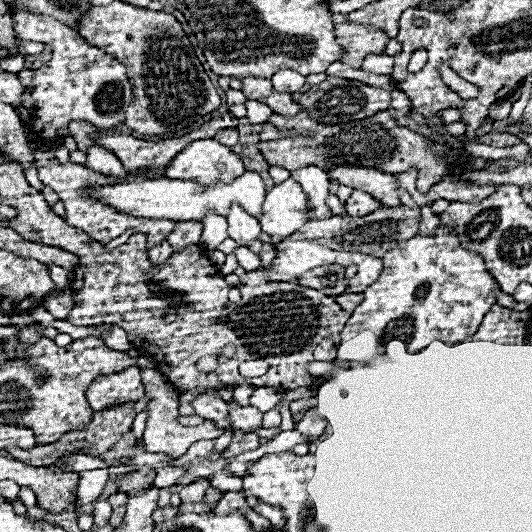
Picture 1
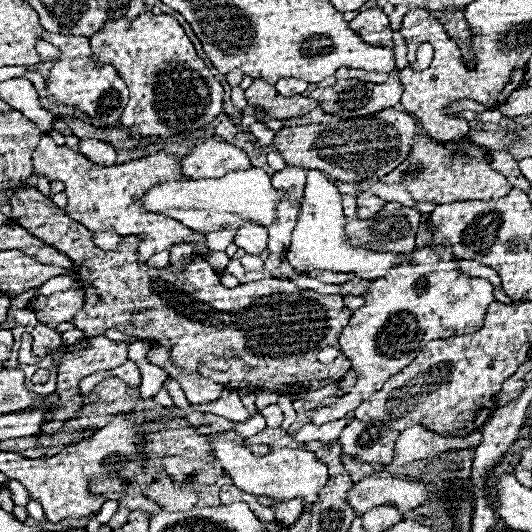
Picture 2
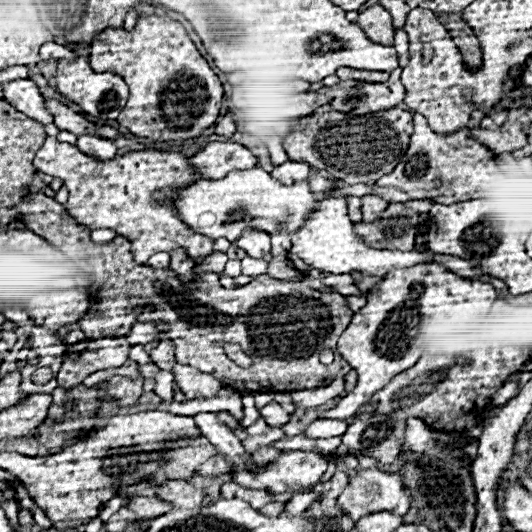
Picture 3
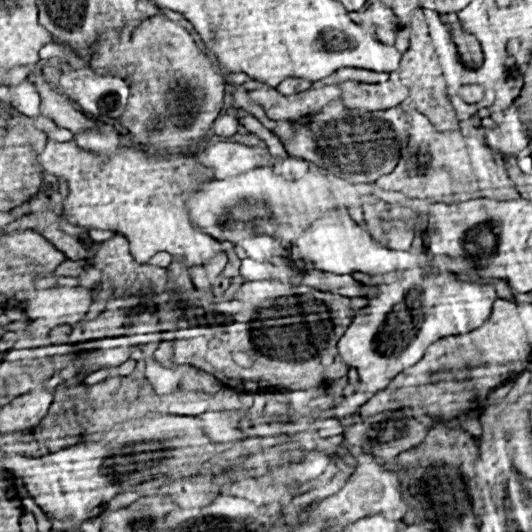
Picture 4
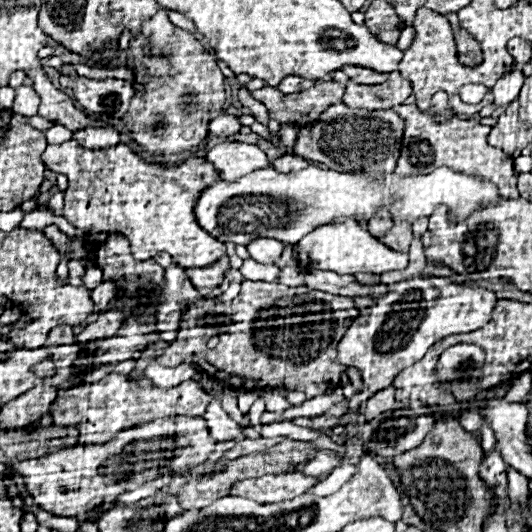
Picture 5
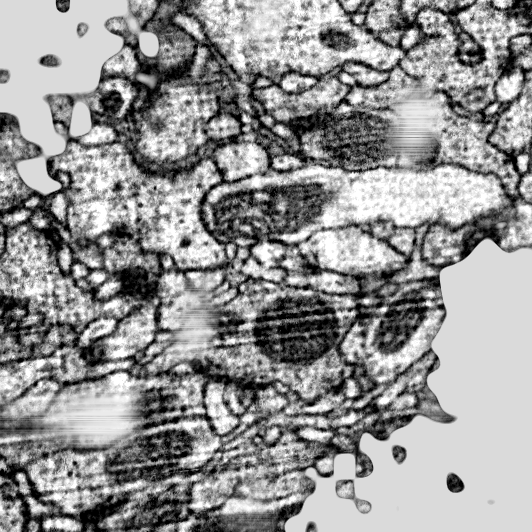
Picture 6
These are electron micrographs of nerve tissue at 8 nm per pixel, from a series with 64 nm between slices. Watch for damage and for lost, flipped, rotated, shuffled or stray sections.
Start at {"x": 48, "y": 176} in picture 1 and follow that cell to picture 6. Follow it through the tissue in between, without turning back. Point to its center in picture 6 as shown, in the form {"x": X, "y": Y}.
{"x": 110, "y": 193}

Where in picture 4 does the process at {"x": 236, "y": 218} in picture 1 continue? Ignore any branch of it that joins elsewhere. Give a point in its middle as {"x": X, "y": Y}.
{"x": 260, "y": 248}

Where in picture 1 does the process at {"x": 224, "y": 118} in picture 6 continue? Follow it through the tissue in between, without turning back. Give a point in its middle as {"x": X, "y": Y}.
{"x": 228, "y": 138}

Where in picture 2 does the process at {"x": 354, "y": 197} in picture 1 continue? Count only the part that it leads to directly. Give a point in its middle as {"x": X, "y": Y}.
{"x": 368, "y": 204}

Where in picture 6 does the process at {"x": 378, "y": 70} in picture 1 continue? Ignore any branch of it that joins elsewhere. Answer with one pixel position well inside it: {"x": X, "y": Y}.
{"x": 273, "y": 26}

